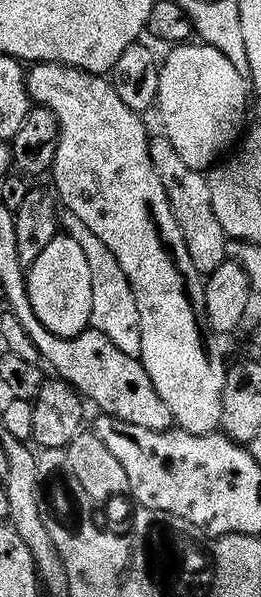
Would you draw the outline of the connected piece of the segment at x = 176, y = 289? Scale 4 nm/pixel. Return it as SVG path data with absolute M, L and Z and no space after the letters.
M36 63L32 68L35 69L27 72L27 88L31 92L32 101L51 111L59 123L59 145L53 169L56 188L54 191L57 193L62 207L64 209L67 207L66 211L70 215L81 218L81 222L85 222L85 226L89 226L89 230L93 230L93 234L97 234L97 238L101 238L101 242L105 242L105 246L109 246L109 250L113 250L113 258L117 258L117 262L121 262L121 270L125 270L125 278L129 278L129 286L133 290L133 298L137 298L137 310L141 314L141 354L138 359L141 361L143 369L149 374L157 394L161 394L161 402L165 402L165 406L169 406L175 424L182 431L194 436L209 436L218 433L221 428L221 408L229 371L229 359L227 360L222 346L219 345L220 337L213 334L211 328L208 327L205 280L197 270L197 266L193 266L193 258L189 258L189 246L185 246L185 234L181 234L181 226L173 214L169 194L165 194L165 186L161 186L161 178L153 166L149 131L147 132L146 126L143 125L144 117L138 112L129 110L129 106L125 106L125 102L121 102L121 94L117 94L114 84L102 75L94 72L82 72L79 68L68 68L66 64Z

